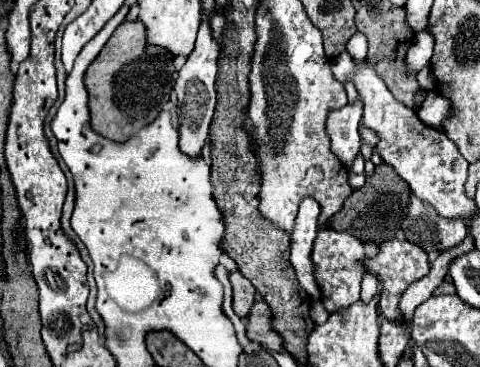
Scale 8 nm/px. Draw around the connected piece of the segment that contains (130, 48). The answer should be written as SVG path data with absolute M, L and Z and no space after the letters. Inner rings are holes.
M123 21L85 71L93 131L117 143L131 139L139 129L155 121L169 101L173 81L175 67L169 51L145 43L145 27L141 21Z

